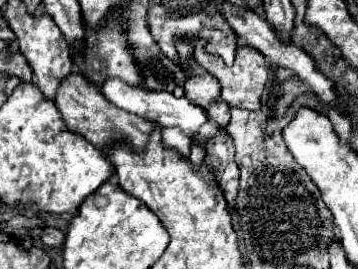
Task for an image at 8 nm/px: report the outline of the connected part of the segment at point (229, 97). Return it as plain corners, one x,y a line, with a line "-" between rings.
200,41
196,43
196,49
194,49
194,59
210,73
214,75
220,85
222,85
222,99
232,105
232,107
240,107
240,109
250,109
250,111
258,111
262,105
260,105
260,97
262,97
262,91
266,87
266,81
268,81
268,65
266,65
266,59
260,51
252,49
252,47
246,47
246,45
240,45
238,47
238,53
236,53
236,61
232,67
228,67
222,57
214,57
210,53
204,53
204,47
200,45

